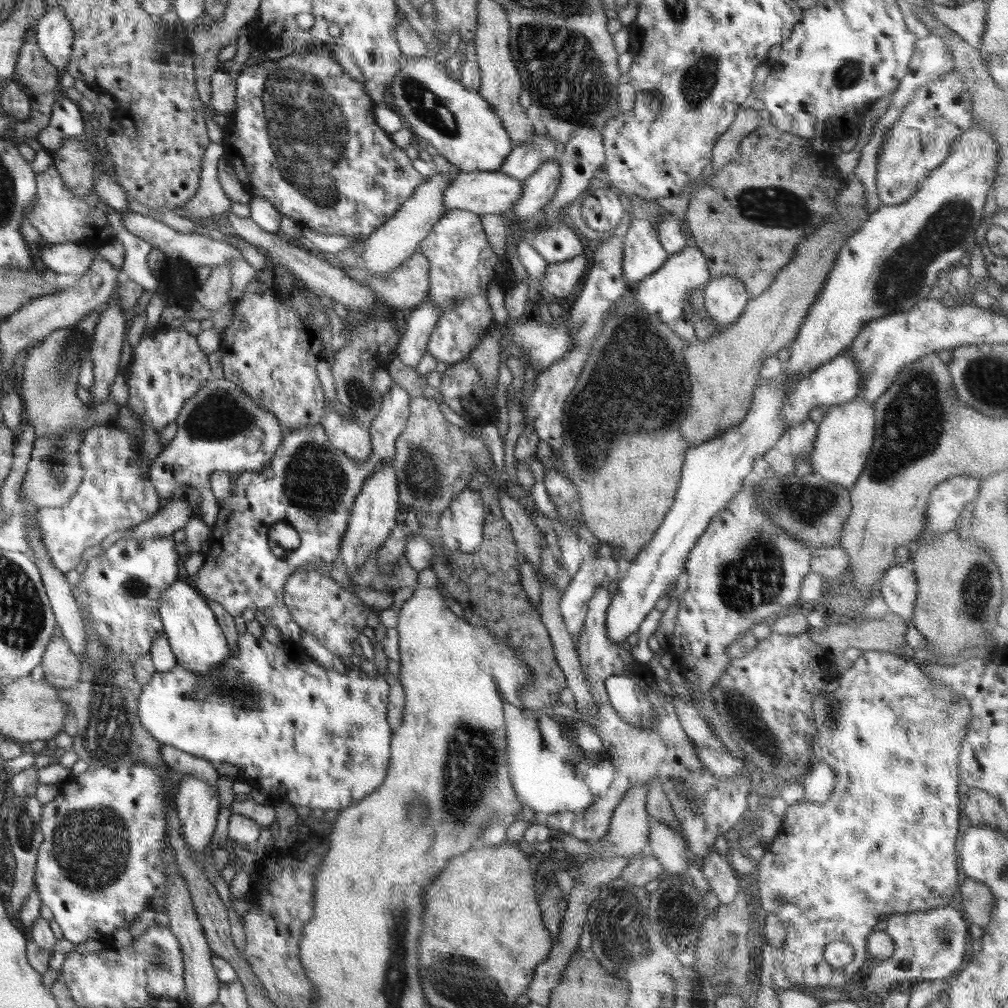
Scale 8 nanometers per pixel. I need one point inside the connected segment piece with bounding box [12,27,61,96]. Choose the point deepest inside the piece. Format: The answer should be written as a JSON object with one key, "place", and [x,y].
{"place":[32,70]}

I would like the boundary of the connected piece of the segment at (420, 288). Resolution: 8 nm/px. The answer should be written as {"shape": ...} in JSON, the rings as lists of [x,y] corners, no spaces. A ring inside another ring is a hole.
{"shape":[[[418,248],[417,252],[397,270],[382,277],[370,274],[363,266],[346,266],[342,268],[342,272],[350,279],[362,284],[362,286],[368,286],[370,290],[373,290],[378,300],[383,301],[385,305],[393,307],[397,313],[401,313],[405,309],[415,309],[426,302],[430,290],[429,269],[427,259]]]}

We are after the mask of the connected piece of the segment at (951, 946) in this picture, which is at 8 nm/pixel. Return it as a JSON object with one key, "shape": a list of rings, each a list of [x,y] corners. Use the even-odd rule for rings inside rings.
{"shape":[[[949,904],[893,916],[885,932],[892,939],[894,952],[890,958],[879,962],[872,972],[865,974],[866,987],[862,990],[878,992],[886,988],[892,989],[898,982],[937,981],[955,976],[961,970],[964,960],[969,927],[963,914]]]}

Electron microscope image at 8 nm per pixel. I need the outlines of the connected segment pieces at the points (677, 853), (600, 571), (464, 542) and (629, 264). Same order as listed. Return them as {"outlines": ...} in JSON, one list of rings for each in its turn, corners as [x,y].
{"outlines":[[[[655,820],[649,828],[649,843],[652,856],[666,867],[666,872],[681,875],[689,870],[687,859],[690,854],[674,828]]],[[[614,558],[582,561],[580,569],[567,585],[560,599],[560,612],[573,642],[578,642],[584,628],[594,591],[600,585],[608,586],[615,579],[617,569],[618,563]]],[[[464,489],[449,504],[438,522],[442,547],[452,552],[475,552],[481,543],[484,511],[479,491]]],[[[634,217],[622,238],[623,276],[631,288],[659,270],[670,256],[659,242],[658,227],[649,220]]]]}

